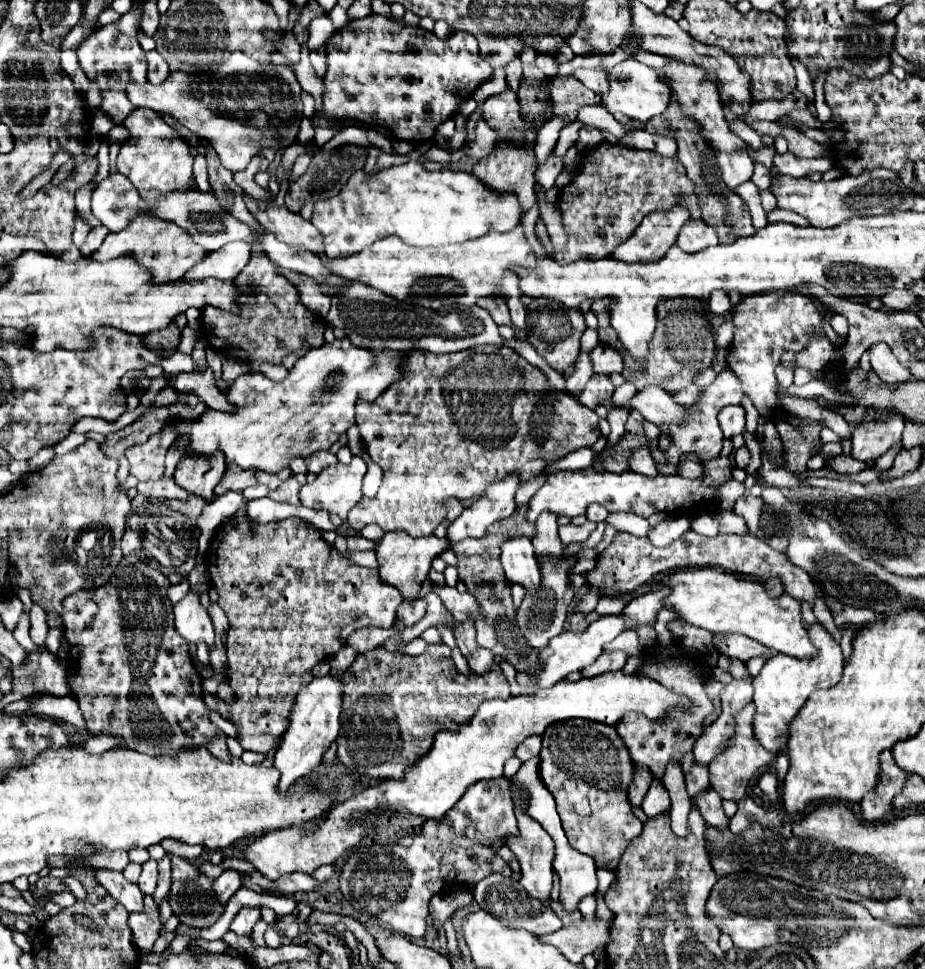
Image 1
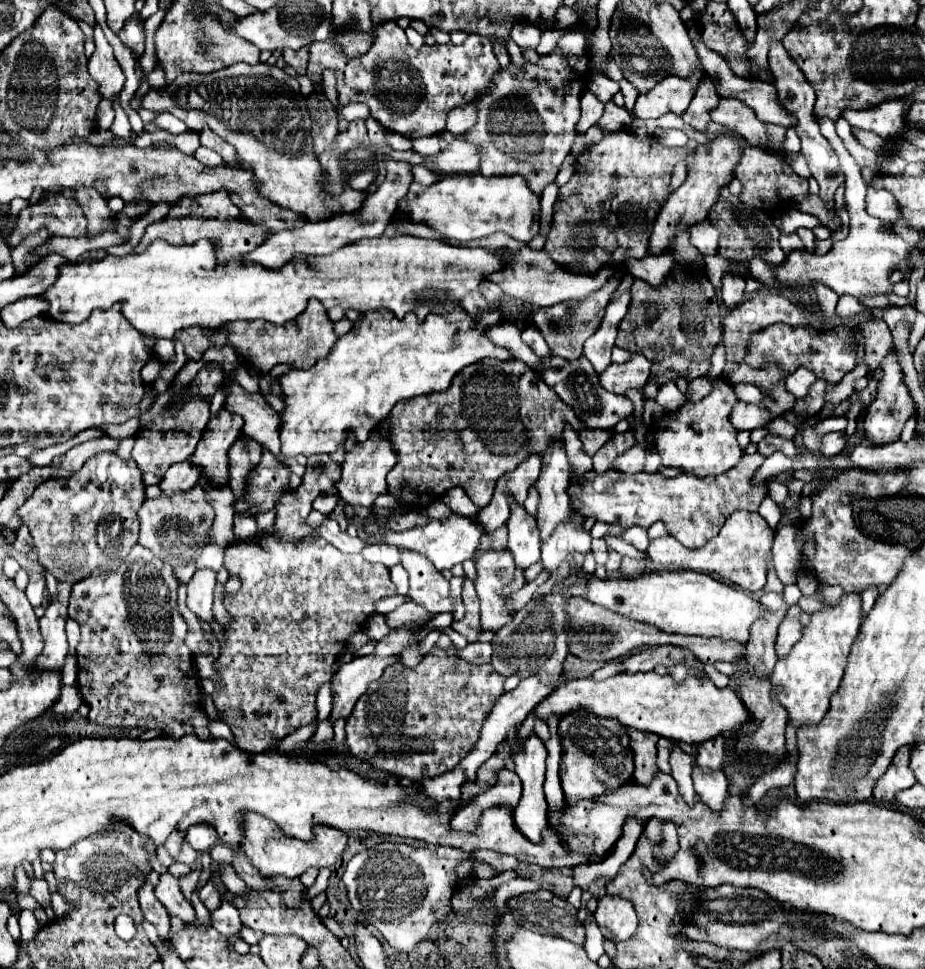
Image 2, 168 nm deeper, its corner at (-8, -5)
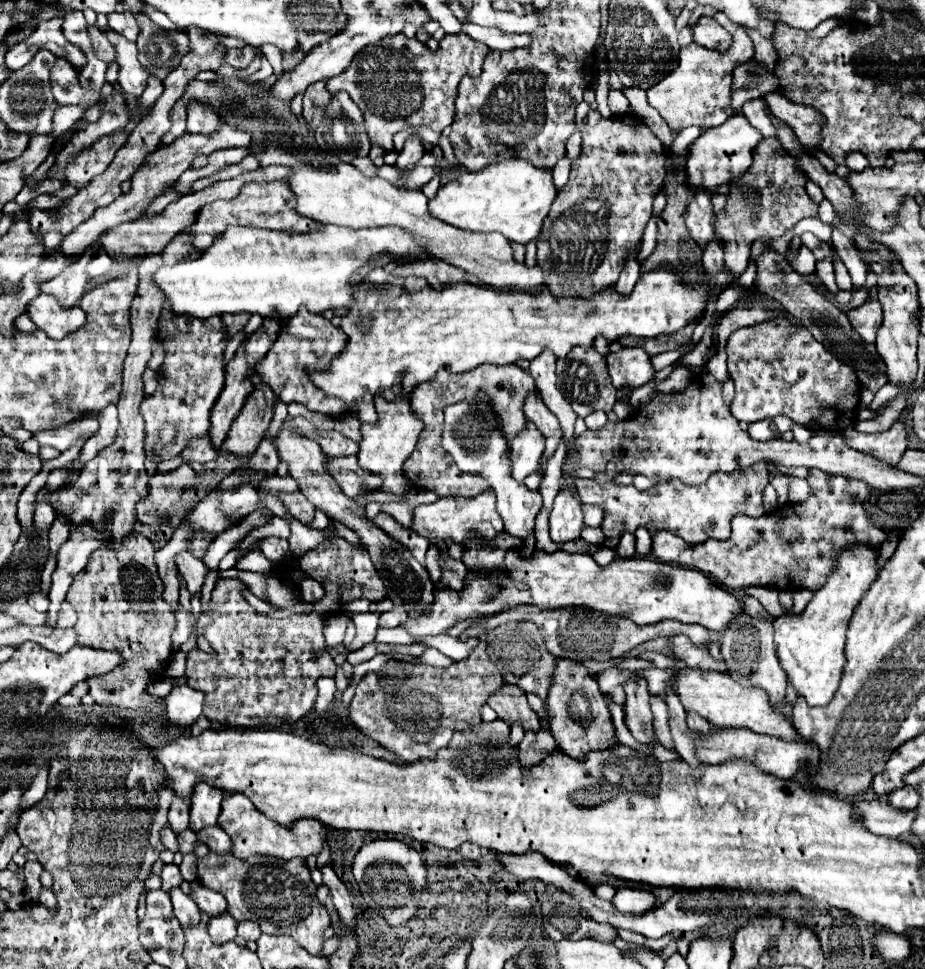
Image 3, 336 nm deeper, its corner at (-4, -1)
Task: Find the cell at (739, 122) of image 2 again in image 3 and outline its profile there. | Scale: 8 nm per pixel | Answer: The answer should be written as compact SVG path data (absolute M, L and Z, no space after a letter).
M738 28L734 32L734 42L726 50L704 48L692 42L690 46L682 48L678 68L672 70L658 84L648 88L648 102L660 112L664 122L674 130L682 130L686 126L700 126L700 128L718 126L734 114L730 108L732 72L738 64L752 60L752 56L754 44L744 28Z

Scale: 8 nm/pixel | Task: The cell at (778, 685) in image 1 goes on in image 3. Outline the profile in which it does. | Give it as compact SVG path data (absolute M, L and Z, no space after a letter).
M864 544L840 550L836 556L836 568L826 576L824 586L814 592L806 610L800 616L784 614L774 620L774 640L778 646L780 664L786 670L788 680L810 706L826 706L838 688L846 664L844 644L848 622L860 598L878 576L878 556L878 548L868 548Z

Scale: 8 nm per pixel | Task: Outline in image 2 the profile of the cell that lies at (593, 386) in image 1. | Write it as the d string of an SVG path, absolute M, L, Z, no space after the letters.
M634 354L624 364L610 364L600 374L604 390L614 394L626 394L628 388L642 388L650 376L650 362L642 354Z

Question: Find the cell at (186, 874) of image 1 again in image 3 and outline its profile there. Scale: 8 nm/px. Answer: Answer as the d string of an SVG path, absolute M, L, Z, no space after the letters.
M192 882L190 888L194 892L194 902L198 904L200 912L208 914L210 918L220 916L220 914L226 912L226 900L224 900L224 896L220 892L214 892L210 888L204 888L198 882Z

